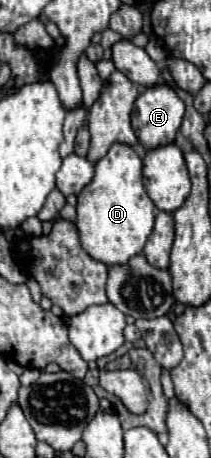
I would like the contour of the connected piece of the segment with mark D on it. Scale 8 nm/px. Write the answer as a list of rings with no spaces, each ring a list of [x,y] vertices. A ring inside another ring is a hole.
[[[113,144],[107,156],[95,164],[93,182],[81,190],[77,200],[75,226],[79,230],[81,246],[91,258],[107,266],[123,266],[133,256],[143,252],[145,242],[153,230],[155,212],[155,204],[143,186],[141,158],[131,146]]]

